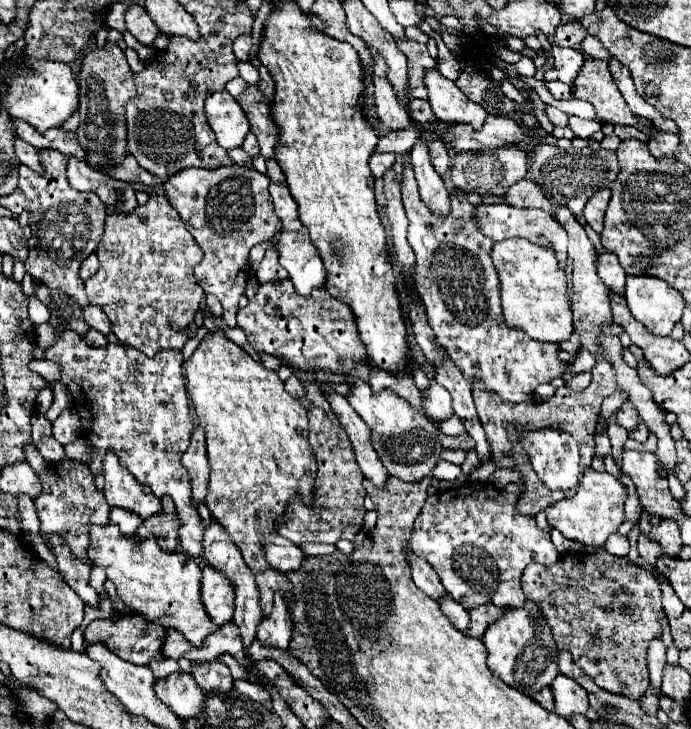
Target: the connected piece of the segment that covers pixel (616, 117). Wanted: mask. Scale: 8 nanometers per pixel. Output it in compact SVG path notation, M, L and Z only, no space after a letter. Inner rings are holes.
M586 59L582 71L574 81L572 91L574 91L574 97L584 99L596 107L598 121L612 123L612 125L634 125L640 131L650 133L650 127L640 125L634 113L628 109L604 61Z

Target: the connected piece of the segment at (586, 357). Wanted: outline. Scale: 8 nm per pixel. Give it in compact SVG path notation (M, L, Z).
M580 349L580 353L578 353L578 357L576 359L572 359L572 371L574 373L582 373L582 371L588 371L588 369L592 369L594 367L594 357L586 351L586 349Z

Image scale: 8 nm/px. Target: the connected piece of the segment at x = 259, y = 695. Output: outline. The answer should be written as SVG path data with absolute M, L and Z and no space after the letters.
M234 681L234 689L238 689L238 693L242 693L242 695L250 697L252 701L260 703L262 707L272 709L270 693L264 687L260 687L258 683L252 683L252 681Z

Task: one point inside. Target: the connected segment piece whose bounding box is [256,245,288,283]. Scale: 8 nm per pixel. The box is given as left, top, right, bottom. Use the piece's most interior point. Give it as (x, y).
(269, 270)

